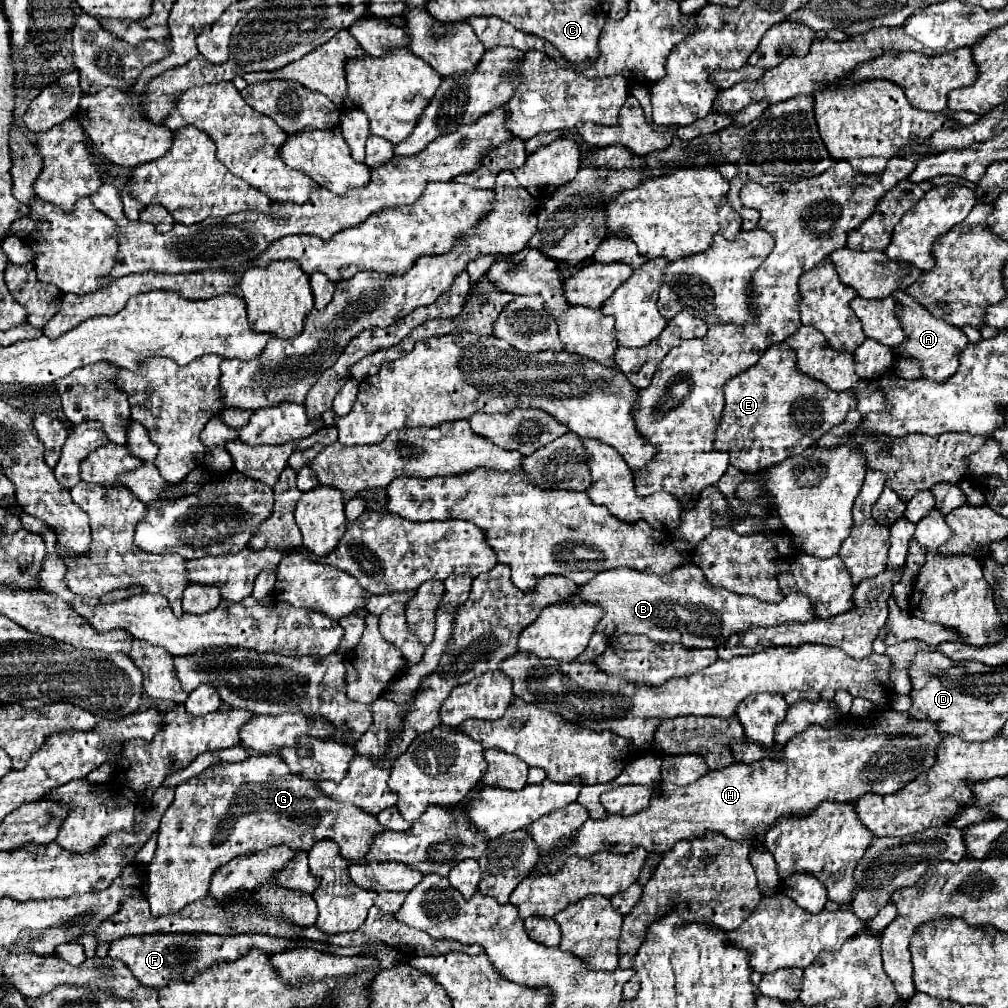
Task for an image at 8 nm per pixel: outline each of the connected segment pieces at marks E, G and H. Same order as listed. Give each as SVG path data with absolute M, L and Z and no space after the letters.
M776 343L768 347L756 365L752 365L742 375L736 375L736 379L730 379L724 387L724 399L726 403L722 411L722 423L716 431L714 447L726 451L730 455L730 465L744 473L758 473L768 465L776 465L782 459L800 455L806 447L812 447L832 427L844 423L846 415L854 411L858 405L854 389L836 393L830 391L826 383L804 375L796 365L794 349L790 349L786 343Z
M252 755L240 763L216 763L174 789L174 801L166 809L160 823L156 855L148 865L146 897L150 911L152 915L170 915L184 909L192 901L204 899L208 895L214 871L240 853L264 851L274 845L288 845L300 851L310 851L316 841L334 839L340 845L340 853L348 861L358 861L360 855L368 851L372 835L382 829L384 827L376 821L374 815L360 811L360 807L352 803L336 803L328 799L316 781L304 779L300 773L292 773L280 755Z
M888 711L884 715L868 719L868 725L864 723L842 723L832 727L820 727L810 725L806 731L798 733L786 743L784 759L780 763L772 763L772 759L760 759L756 763L732 763L718 771L708 771L708 775L700 777L692 785L678 787L678 785L664 785L658 783L652 791L650 807L644 811L624 817L624 815L606 815L604 819L588 819L580 827L580 831L574 833L574 839L570 845L564 845L556 849L556 855L552 859L538 859L538 863L532 867L530 875L552 875L558 871L568 857L592 857L600 851L612 851L612 853L630 853L636 847L646 849L654 855L664 855L670 851L678 841L702 837L704 833L722 833L724 837L746 843L750 847L760 847L764 843L766 831L780 821L780 817L808 817L822 801L834 801L834 803L852 803L860 795L866 793L896 793L900 787L904 787L908 781L916 779L920 773L928 771L936 763L936 751L942 741L942 733L938 731L936 721L918 721L910 719L904 713Z

